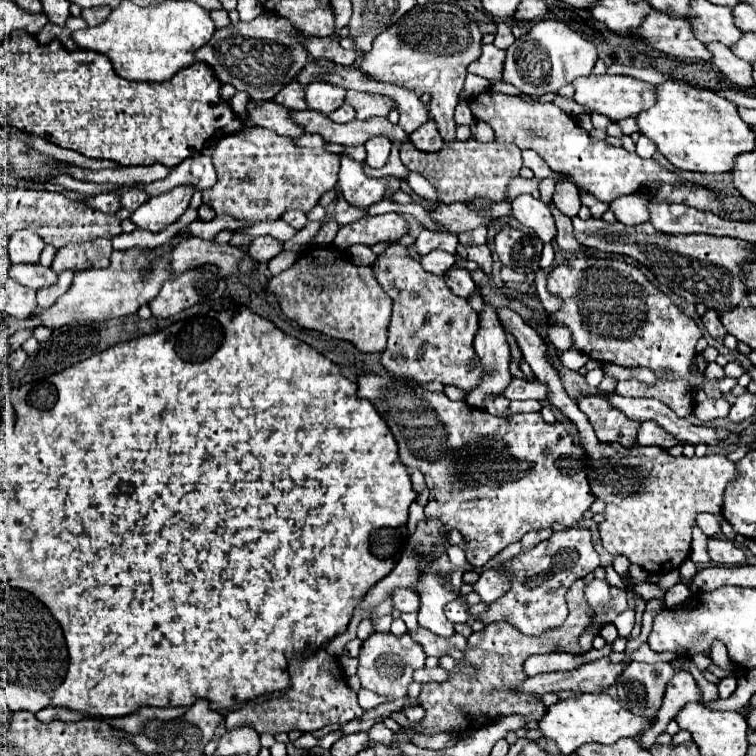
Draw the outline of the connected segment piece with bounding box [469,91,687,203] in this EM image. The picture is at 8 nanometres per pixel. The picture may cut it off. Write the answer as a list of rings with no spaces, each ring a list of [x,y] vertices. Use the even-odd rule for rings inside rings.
[[[487,91],[469,101],[473,117],[485,121],[493,131],[497,141],[513,143],[519,149],[533,149],[551,167],[551,171],[567,175],[571,183],[579,189],[589,191],[603,203],[611,203],[619,195],[635,193],[647,183],[669,183],[685,185],[679,173],[661,167],[655,159],[643,159],[637,153],[625,151],[623,147],[611,147],[603,141],[593,141],[587,131],[583,131],[571,115],[555,107],[553,103],[525,103],[517,97],[503,95],[497,91]]]

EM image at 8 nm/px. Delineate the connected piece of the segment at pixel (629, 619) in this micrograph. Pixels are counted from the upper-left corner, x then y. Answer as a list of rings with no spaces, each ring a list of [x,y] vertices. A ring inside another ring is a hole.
[[[627,609],[627,611],[619,613],[617,619],[613,621],[613,625],[617,627],[617,631],[619,631],[621,637],[629,637],[629,633],[631,633],[631,629],[635,625],[635,611],[633,609]]]

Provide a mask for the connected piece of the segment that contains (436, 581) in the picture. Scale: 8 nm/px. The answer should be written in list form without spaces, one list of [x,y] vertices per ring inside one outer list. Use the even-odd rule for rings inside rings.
[[[447,555],[437,557],[429,565],[429,575],[421,579],[421,609],[419,609],[419,625],[429,629],[431,633],[439,637],[451,637],[455,633],[453,625],[447,621],[443,609],[447,603],[455,601],[459,597],[461,587],[461,575],[471,569],[465,567],[453,567],[447,559]]]

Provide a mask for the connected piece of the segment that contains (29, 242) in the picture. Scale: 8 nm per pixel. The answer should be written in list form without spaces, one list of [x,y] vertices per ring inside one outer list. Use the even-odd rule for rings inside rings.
[[[29,229],[17,231],[9,239],[9,257],[13,263],[37,263],[45,241]]]

